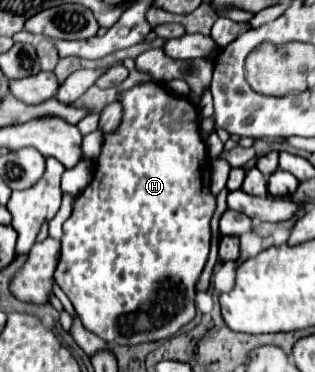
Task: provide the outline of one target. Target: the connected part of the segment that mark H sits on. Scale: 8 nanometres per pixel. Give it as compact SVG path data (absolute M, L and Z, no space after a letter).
M154 81L138 83L132 89L122 91L120 103L122 103L122 121L116 131L104 133L102 151L100 151L100 157L96 159L94 177L90 185L76 197L74 211L70 219L64 223L62 255L60 255L56 273L54 273L56 283L72 301L84 327L96 333L100 339L104 339L112 347L114 345L140 345L140 343L168 339L196 317L196 283L208 259L210 221L216 211L216 195L210 191L210 157L206 151L206 143L200 135L200 129L198 129L198 121L200 121L198 107L192 101L170 95L160 83L154 83Z

